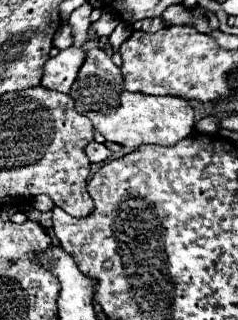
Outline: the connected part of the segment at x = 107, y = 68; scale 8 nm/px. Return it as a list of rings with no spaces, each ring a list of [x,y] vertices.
[[[98,37],[88,39],[86,61],[80,67],[80,73],[70,89],[70,97],[76,103],[76,111],[86,115],[94,129],[106,137],[106,141],[136,149],[144,143],[156,145],[174,145],[188,137],[194,131],[194,111],[182,97],[154,97],[142,93],[124,91],[124,79],[120,67],[112,63],[112,59],[98,49]]]

